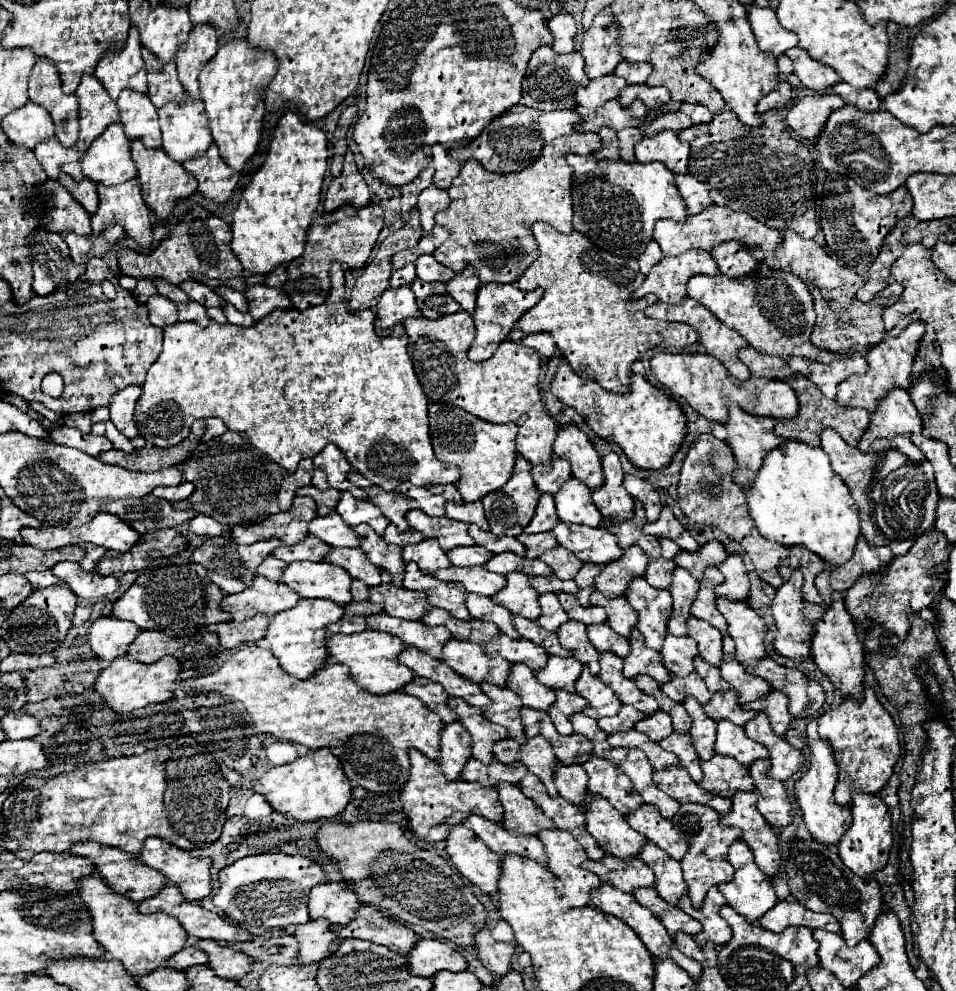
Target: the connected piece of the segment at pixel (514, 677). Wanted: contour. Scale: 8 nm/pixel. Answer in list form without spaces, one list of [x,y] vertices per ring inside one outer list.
[[[512,666],[510,668],[508,688],[514,690],[516,694],[520,694],[526,708],[548,712],[550,706],[556,702],[556,690],[540,684],[534,678],[534,670],[530,670],[526,666]]]

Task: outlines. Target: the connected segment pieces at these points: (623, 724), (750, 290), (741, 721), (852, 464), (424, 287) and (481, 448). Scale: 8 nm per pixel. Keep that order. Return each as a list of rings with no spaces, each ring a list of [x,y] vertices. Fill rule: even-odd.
[[[622,706],[620,714],[598,720],[598,726],[600,726],[606,734],[626,732],[626,730],[632,730],[632,728],[634,728],[634,724],[636,724],[636,722],[640,722],[644,716],[646,716],[646,714],[638,712],[638,710],[636,710],[636,708],[632,708],[632,706]]]
[[[760,268],[758,272],[746,276],[746,278],[726,278],[720,276],[694,276],[688,282],[688,298],[700,302],[712,314],[718,316],[720,322],[734,328],[740,336],[748,340],[750,346],[754,346],[762,354],[790,358],[790,356],[802,356],[814,362],[830,364],[834,360],[834,354],[826,350],[818,350],[810,342],[810,334],[814,330],[814,302],[808,286],[794,274],[782,272],[782,270],[770,270]]]
[[[734,690],[716,692],[714,698],[704,706],[704,712],[708,718],[712,718],[716,722],[718,720],[730,720],[736,726],[744,726],[748,720],[752,720],[756,716],[756,712],[752,712],[752,710],[742,710]]]
[[[824,430],[820,434],[822,438],[822,450],[830,456],[830,464],[832,464],[832,470],[844,480],[844,484],[848,486],[854,502],[858,504],[858,510],[860,510],[860,524],[862,524],[862,536],[866,538],[866,542],[870,546],[890,546],[890,550],[894,552],[894,556],[904,556],[910,546],[928,530],[934,526],[934,518],[936,518],[936,506],[938,506],[938,500],[940,500],[940,494],[936,490],[936,482],[934,482],[934,470],[930,466],[930,462],[924,462],[928,464],[928,478],[920,480],[920,462],[922,462],[922,452],[916,444],[912,444],[912,440],[908,436],[898,436],[898,438],[884,438],[884,440],[878,440],[874,442],[870,454],[862,454],[858,448],[846,444],[834,430]],[[890,450],[896,450],[900,454],[904,454],[908,458],[908,462],[904,462],[898,470],[890,472],[890,466],[888,466],[888,454]]]
[[[416,278],[410,288],[416,294],[422,316],[430,320],[436,320],[436,318],[442,318],[442,316],[448,316],[460,310],[458,302],[450,298],[450,294],[446,292],[446,286],[440,282],[430,284],[430,282],[422,282],[420,278]]]
[[[432,404],[428,410],[430,416],[430,434],[436,458],[460,468],[460,482],[456,484],[464,502],[482,500],[486,494],[504,486],[514,470],[516,462],[516,434],[518,422],[510,424],[490,424],[474,418],[456,406]]]

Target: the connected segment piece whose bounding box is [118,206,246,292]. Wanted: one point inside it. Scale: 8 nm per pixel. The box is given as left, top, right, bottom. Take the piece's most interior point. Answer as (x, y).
(199, 249)

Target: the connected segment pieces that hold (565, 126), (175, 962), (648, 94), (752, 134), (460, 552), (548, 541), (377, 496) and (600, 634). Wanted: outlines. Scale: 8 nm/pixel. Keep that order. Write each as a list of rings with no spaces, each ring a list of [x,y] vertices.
[[[550,110],[550,112],[544,112],[538,120],[540,136],[546,142],[552,142],[558,136],[572,134],[576,124],[580,124],[580,116],[574,110]]]
[[[186,946],[184,950],[180,950],[178,954],[174,954],[174,958],[170,958],[166,962],[166,968],[178,968],[178,970],[188,970],[196,964],[208,964],[208,956],[204,950],[194,948],[194,946]]]
[[[646,84],[626,86],[626,90],[622,90],[618,102],[622,102],[622,106],[630,106],[634,100],[642,100],[648,108],[660,110],[664,104],[670,102],[670,92],[666,88],[650,88]]]
[[[780,110],[762,114],[762,128],[748,128],[734,112],[716,114],[710,124],[696,124],[678,132],[690,142],[690,174],[710,186],[710,198],[718,206],[742,210],[776,230],[794,230],[810,240],[818,234],[816,202],[822,198],[826,172],[816,162],[812,150],[800,142],[786,126]]]
[[[462,546],[458,550],[450,550],[448,558],[454,566],[484,566],[492,558],[492,552],[482,546]]]
[[[552,532],[546,534],[520,534],[518,540],[526,546],[526,558],[540,558],[546,550],[558,548],[558,540]]]
[[[374,488],[374,492],[370,492],[370,502],[374,502],[382,510],[382,514],[392,524],[396,524],[396,528],[400,532],[410,530],[410,526],[406,522],[406,512],[416,508],[414,500],[404,498],[400,492],[386,492],[382,488]]]
[[[608,624],[602,626],[588,626],[588,638],[600,652],[614,652],[620,658],[626,658],[630,654],[628,638],[616,634]]]

